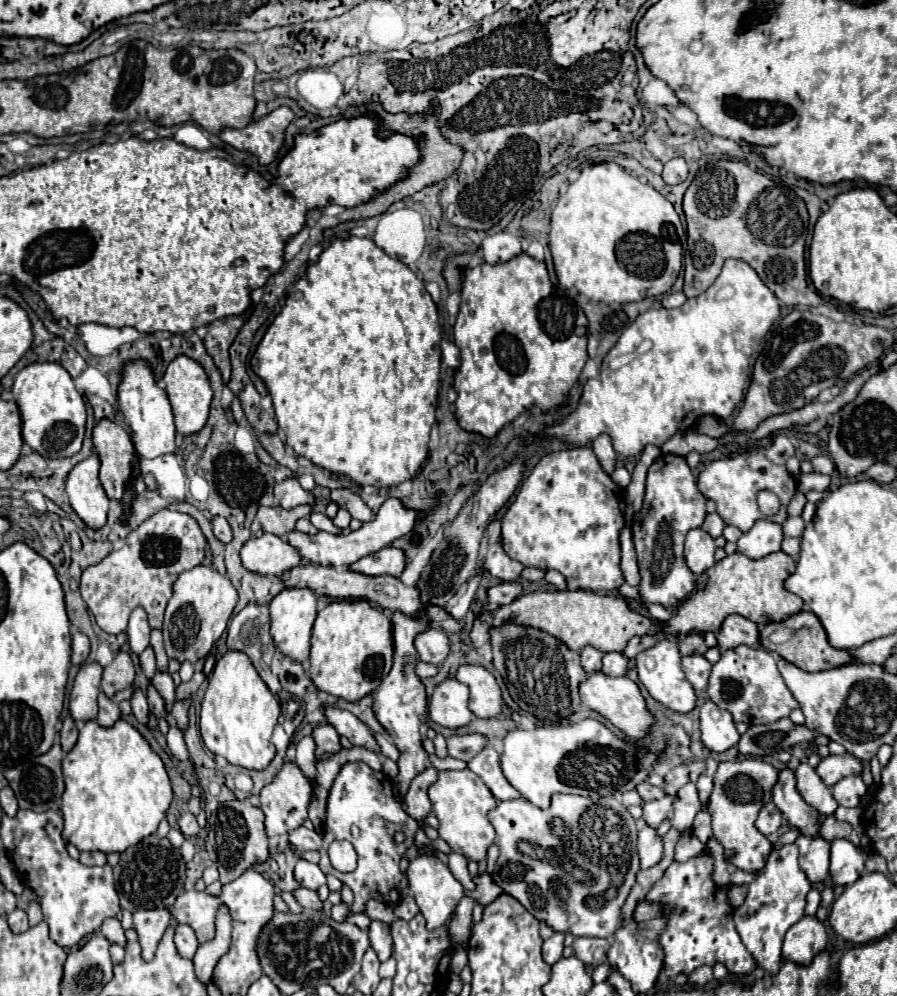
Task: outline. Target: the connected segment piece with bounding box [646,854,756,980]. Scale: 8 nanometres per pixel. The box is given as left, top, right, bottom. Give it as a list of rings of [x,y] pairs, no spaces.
[[[700,854],[700,858],[692,862],[672,862],[646,896],[652,902],[682,908],[682,914],[670,914],[668,926],[660,936],[660,944],[664,948],[664,968],[660,980],[674,978],[680,972],[690,974],[698,966],[714,966],[716,962],[726,964],[726,968],[734,974],[746,974],[756,966],[752,954],[746,950],[734,928],[734,908],[726,902],[726,886],[716,886],[710,874],[712,856],[708,854]]]

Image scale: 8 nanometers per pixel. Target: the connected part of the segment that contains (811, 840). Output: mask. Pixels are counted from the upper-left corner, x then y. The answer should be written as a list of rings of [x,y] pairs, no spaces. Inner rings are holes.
[[[800,834],[796,838],[796,844],[800,848],[800,866],[804,866],[808,880],[812,884],[826,880],[830,866],[830,842],[824,840],[822,836]]]

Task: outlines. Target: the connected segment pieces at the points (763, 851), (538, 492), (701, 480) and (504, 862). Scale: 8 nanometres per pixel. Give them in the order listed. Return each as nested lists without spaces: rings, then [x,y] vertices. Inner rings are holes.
[[[744,758],[738,762],[720,762],[714,776],[714,790],[708,800],[708,812],[712,816],[714,838],[724,846],[724,856],[730,864],[744,872],[760,872],[772,852],[772,842],[758,832],[754,820],[758,810],[770,802],[772,786],[776,784],[778,770],[758,758]]]
[[[590,446],[568,448],[560,452],[546,454],[534,466],[530,476],[522,482],[514,504],[502,518],[502,544],[510,558],[522,562],[524,566],[534,566],[542,570],[558,570],[564,574],[568,588],[584,590],[616,590],[624,578],[620,572],[620,542],[618,532],[624,526],[624,492],[612,482],[612,478],[600,468],[600,462]]]
[[[784,434],[775,435],[771,443],[764,448],[754,448],[750,452],[744,452],[736,458],[726,458],[726,460],[714,460],[706,464],[706,468],[698,476],[698,488],[700,492],[716,502],[716,512],[726,524],[732,524],[740,528],[742,532],[748,532],[756,520],[768,518],[770,522],[782,524],[786,520],[786,506],[790,498],[796,492],[796,480],[794,476],[788,474],[786,470],[786,460],[794,456],[794,446]],[[760,490],[770,490],[780,498],[782,510],[774,516],[764,516],[758,508],[756,496]]]
[[[554,794],[546,810],[532,806],[524,798],[498,802],[494,810],[488,812],[488,820],[496,830],[496,846],[500,848],[500,858],[494,870],[494,882],[510,896],[514,896],[534,918],[546,920],[554,932],[570,932],[572,936],[596,936],[608,938],[616,932],[620,924],[620,910],[624,900],[634,886],[638,872],[636,854],[636,824],[626,806],[614,798],[584,798],[574,794]],[[518,842],[530,842],[544,852],[556,852],[558,860],[550,858],[530,858],[518,850]]]

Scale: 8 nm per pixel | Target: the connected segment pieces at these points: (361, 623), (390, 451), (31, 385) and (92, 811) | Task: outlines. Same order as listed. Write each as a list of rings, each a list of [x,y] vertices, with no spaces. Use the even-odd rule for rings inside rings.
[[[336,600],[318,612],[312,630],[310,680],[316,688],[358,702],[374,692],[392,666],[392,622],[366,600]]]
[[[348,236],[348,238],[336,238],[334,242],[328,244],[328,248],[322,250],[322,254],[318,256],[316,262],[308,262],[308,264],[306,264],[304,276],[300,276],[300,278],[294,282],[294,286],[290,288],[290,292],[288,292],[288,296],[286,296],[286,302],[284,302],[282,310],[278,312],[278,316],[274,318],[274,322],[270,324],[270,328],[266,330],[262,342],[258,344],[258,348],[256,348],[256,352],[254,352],[254,372],[264,380],[266,388],[268,388],[268,392],[270,392],[270,396],[272,396],[272,404],[274,404],[274,412],[276,412],[278,428],[280,428],[280,430],[284,432],[284,436],[286,436],[286,446],[288,446],[288,448],[292,448],[298,456],[308,458],[308,460],[314,462],[316,466],[322,466],[322,468],[330,470],[332,474],[344,474],[344,476],[350,476],[350,478],[352,478],[356,484],[360,484],[360,486],[368,486],[368,484],[372,484],[374,488],[388,488],[388,486],[396,486],[396,484],[400,484],[400,482],[404,482],[404,480],[408,480],[408,478],[414,478],[416,472],[420,470],[420,464],[424,462],[424,458],[426,458],[426,454],[428,454],[430,428],[432,428],[432,424],[436,422],[434,412],[436,412],[436,396],[438,396],[438,384],[440,384],[440,348],[438,348],[438,342],[440,342],[438,308],[436,308],[432,296],[426,292],[422,280],[418,280],[416,274],[414,274],[408,266],[404,266],[400,260],[394,260],[394,258],[390,258],[388,254],[384,254],[384,250],[380,250],[380,248],[378,248],[370,238]]]
[[[34,362],[22,368],[12,384],[12,394],[22,416],[22,440],[34,452],[44,458],[68,458],[74,456],[84,438],[86,426],[86,404],[82,394],[74,388],[72,376],[54,362]],[[60,434],[60,450],[56,440]]]
[[[88,720],[80,728],[76,746],[62,760],[62,770],[66,782],[60,808],[64,814],[62,836],[78,850],[124,852],[156,832],[172,802],[164,762],[126,720],[118,720],[110,728]]]

